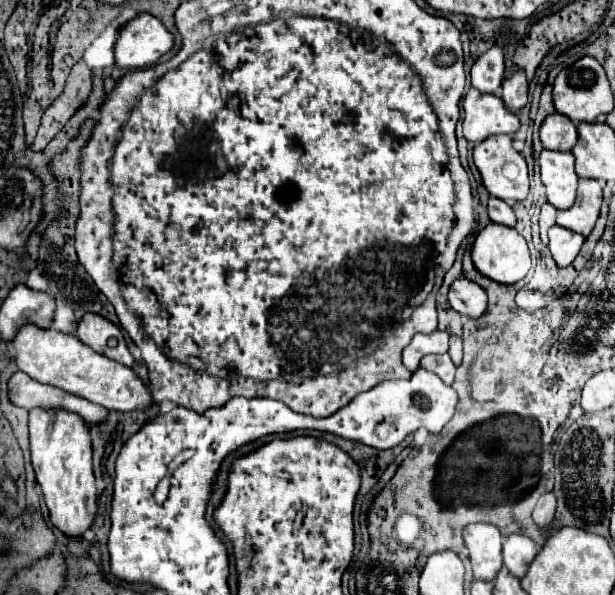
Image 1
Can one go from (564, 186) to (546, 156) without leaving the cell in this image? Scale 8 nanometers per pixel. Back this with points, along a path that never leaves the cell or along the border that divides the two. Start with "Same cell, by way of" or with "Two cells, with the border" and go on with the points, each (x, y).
Same cell, by way of (546, 164)

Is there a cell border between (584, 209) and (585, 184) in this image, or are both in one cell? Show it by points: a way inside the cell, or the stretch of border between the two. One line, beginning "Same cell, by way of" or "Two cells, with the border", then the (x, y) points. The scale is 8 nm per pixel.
Same cell, by way of (587, 197)

